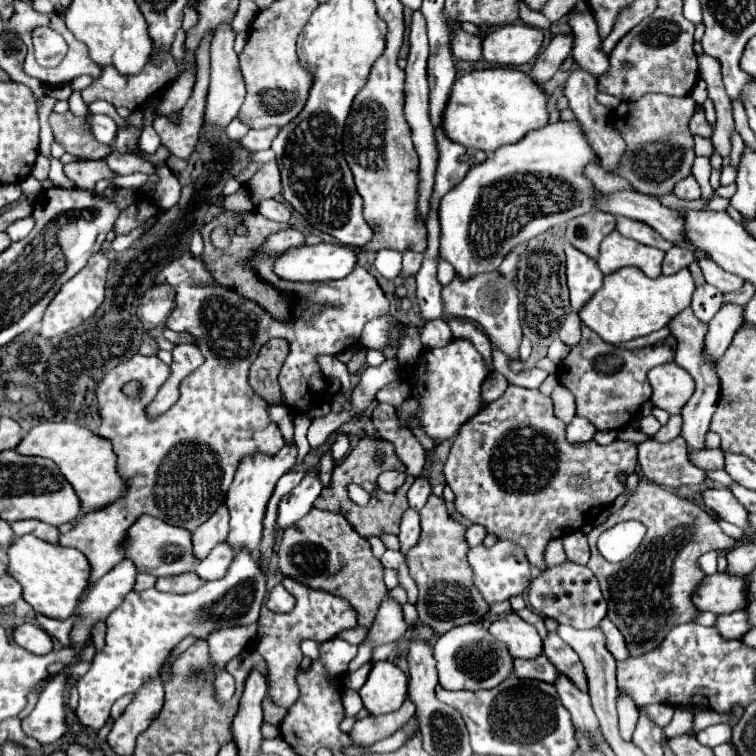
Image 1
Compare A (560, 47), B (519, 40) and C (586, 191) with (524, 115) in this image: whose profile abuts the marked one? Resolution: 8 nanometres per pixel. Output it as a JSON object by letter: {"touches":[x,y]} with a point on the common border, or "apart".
{"A":{"touches":[533,79]},"B":{"touches":[501,65]},"C":{"touches":[520,139]}}

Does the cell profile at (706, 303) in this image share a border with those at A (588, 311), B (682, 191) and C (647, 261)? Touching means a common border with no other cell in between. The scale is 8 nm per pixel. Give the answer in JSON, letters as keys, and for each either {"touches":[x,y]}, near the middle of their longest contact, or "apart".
{"A":{"touches":[691,298]},"B":"apart","C":"apart"}

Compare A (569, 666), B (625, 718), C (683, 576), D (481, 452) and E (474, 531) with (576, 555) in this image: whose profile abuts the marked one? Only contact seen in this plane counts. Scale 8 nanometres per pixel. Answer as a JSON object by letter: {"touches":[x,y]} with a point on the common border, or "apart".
{"A":"apart","B":"apart","C":{"touches":[589,549]},"D":{"touches":[571,532]},"E":"apart"}

